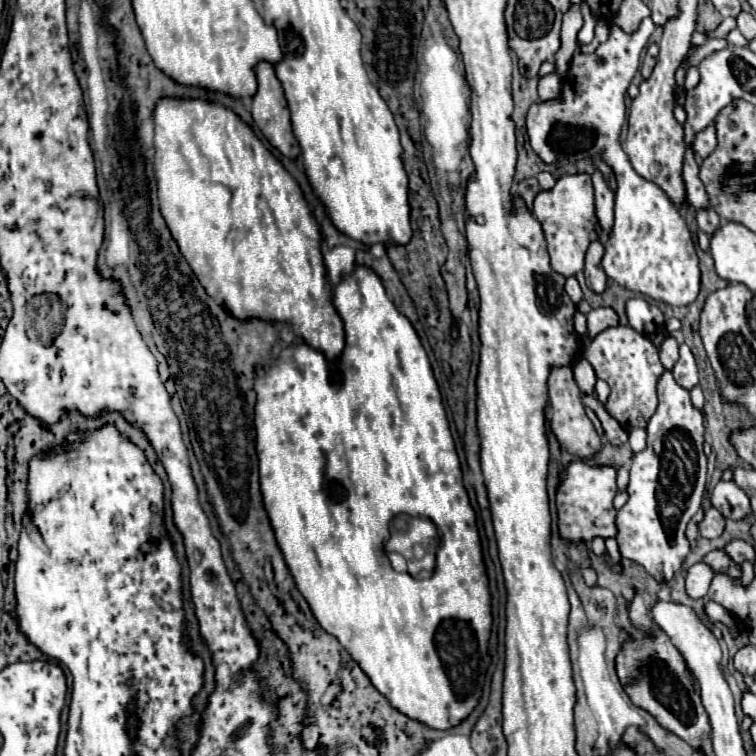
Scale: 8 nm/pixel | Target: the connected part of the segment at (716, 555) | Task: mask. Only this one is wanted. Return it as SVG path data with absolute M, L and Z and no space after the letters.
M713 550L713 552L709 552L709 554L703 558L703 562L707 562L709 566L713 566L715 572L727 572L729 576L733 576L733 578L737 578L737 580L739 580L739 576L741 576L739 564L735 564L723 550Z

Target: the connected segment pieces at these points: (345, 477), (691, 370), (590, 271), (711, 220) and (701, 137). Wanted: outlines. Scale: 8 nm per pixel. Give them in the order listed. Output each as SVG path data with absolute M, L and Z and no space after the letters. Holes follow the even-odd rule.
M355 264L353 272L345 274L343 280L333 288L333 306L337 314L341 316L345 324L345 332L347 332L347 374L343 374L343 362L327 362L327 358L319 350L313 350L307 342L287 344L279 356L269 358L265 364L261 364L255 370L257 402L255 402L253 422L255 422L255 432L257 432L255 448L257 448L257 458L259 458L259 486L263 494L263 506L267 510L277 544L295 578L297 588L299 588L299 574L301 574L301 594L307 600L319 626L341 642L341 646L363 668L363 672L369 676L373 686L391 702L391 706L395 706L399 712L407 714L409 718L419 718L419 722L431 728L447 730L451 726L457 726L477 706L481 690L483 690L483 678L489 668L487 642L489 642L489 630L491 630L491 596L489 596L487 574L485 574L483 556L481 556L481 542L479 542L479 532L475 524L475 512L463 488L459 458L455 452L455 444L453 444L447 416L443 410L441 392L433 378L427 352L423 350L421 340L415 328L411 326L411 322L397 310L393 300L387 296L381 284L381 278L371 268ZM279 460L283 460L283 466L287 466L287 472L281 472ZM395 514L423 516L423 518L433 520L433 524L437 526L441 541L436 551L436 567L431 580L413 580L409 574L395 572L387 554L383 552L383 544L385 544L383 540L389 540L389 522Z
M687 344L679 346L679 360L673 366L673 378L685 390L691 390L693 386L699 384L697 364L695 364L695 358L693 358L693 354L691 354L691 350L689 350Z
M595 240L591 242L585 256L585 278L587 278L587 286L597 294L605 290L605 282L607 282L605 270L601 266L601 258L603 258L603 244Z
M701 208L701 210L697 210L697 224L703 232L707 232L711 236L719 228L721 218L715 214L713 208Z
M707 126L707 130L701 130L695 140L693 140L693 152L699 154L701 158L707 158L707 154L711 154L717 146L715 140L715 126Z

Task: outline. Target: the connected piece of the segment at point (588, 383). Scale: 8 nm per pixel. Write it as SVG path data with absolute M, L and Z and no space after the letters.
M583 356L573 360L573 374L575 374L575 380L577 380L581 392L585 392L585 394L593 394L595 392L593 390L595 382L597 382L595 370L593 370L593 366Z

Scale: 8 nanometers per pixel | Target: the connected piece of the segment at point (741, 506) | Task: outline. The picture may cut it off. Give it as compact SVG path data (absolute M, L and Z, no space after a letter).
M721 480L721 482L713 488L711 504L713 504L713 508L717 508L725 518L731 518L731 520L745 518L745 516L751 512L747 494L745 494L733 480L731 480L731 482L723 482L723 480Z

